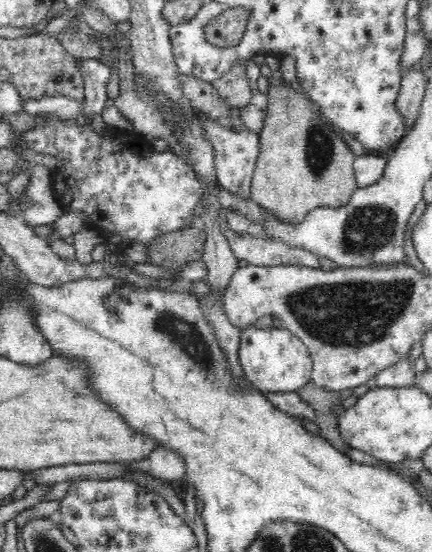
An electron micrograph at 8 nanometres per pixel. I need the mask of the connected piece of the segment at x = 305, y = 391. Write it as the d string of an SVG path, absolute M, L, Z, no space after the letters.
M311 380L296 393L313 412L316 426L320 430L318 435L345 455L348 450L352 450L350 444L340 434L340 428L338 428L338 420L347 410L342 406L344 400L342 400L342 396L338 394L338 391L320 388Z

